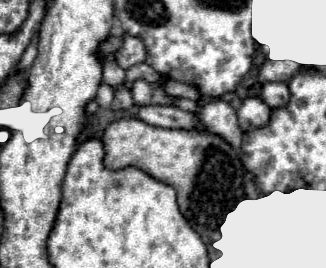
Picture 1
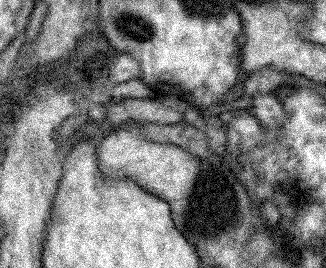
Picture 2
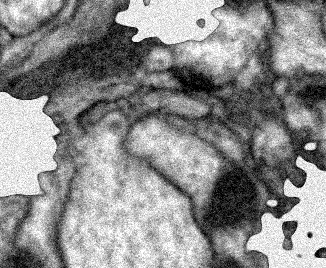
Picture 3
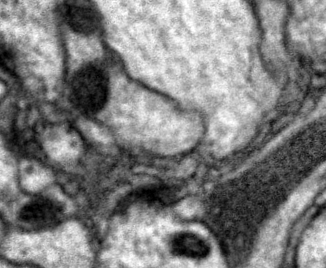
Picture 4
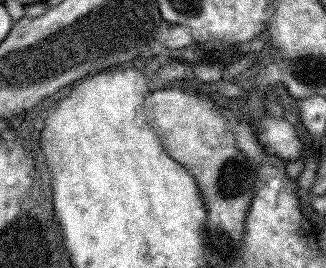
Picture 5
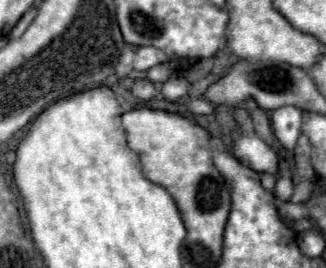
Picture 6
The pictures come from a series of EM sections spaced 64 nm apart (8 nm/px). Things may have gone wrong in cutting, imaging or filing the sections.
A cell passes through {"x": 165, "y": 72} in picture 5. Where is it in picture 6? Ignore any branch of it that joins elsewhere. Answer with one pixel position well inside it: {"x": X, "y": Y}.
{"x": 143, "y": 89}

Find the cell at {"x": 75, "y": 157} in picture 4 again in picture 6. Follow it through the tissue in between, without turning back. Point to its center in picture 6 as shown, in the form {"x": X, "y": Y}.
{"x": 251, "y": 152}

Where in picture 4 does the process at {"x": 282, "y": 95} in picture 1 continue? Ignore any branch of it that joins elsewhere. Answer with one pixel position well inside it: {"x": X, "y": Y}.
{"x": 34, "y": 177}

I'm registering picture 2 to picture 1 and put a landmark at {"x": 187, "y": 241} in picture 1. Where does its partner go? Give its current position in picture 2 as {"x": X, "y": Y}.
{"x": 182, "y": 255}

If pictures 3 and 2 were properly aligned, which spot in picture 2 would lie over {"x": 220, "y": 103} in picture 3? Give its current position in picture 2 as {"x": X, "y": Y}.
{"x": 192, "y": 108}

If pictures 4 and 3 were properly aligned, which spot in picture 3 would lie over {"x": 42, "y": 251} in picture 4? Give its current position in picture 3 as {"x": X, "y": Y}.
{"x": 316, "y": 50}

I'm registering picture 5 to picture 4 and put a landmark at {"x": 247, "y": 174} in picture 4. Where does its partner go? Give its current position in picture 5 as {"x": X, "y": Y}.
{"x": 107, "y": 53}

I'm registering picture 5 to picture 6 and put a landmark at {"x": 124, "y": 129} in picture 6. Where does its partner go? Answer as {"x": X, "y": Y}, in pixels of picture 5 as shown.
{"x": 154, "y": 106}

